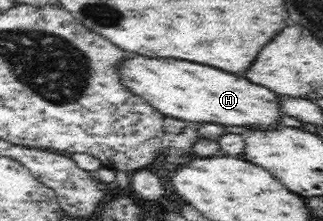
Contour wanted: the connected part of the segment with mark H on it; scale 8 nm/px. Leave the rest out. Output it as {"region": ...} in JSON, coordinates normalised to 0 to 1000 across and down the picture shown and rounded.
{"region":[[[424,249],[381,276],[368,312],[378,376],[511,529],[622,561],[746,566],[789,588],[858,579],[873,538],[870,457],[845,412],[666,303],[554,267],[461,267]]]}

